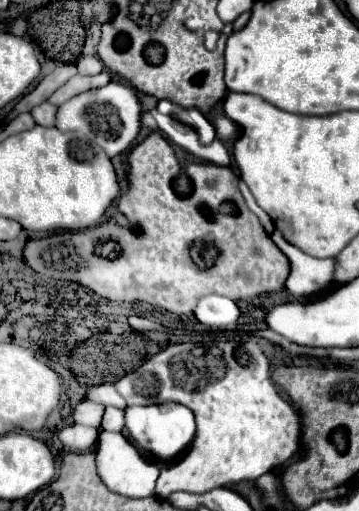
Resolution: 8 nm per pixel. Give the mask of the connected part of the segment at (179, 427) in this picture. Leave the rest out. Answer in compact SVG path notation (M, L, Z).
M162 403L162 405L150 405L150 407L126 407L124 409L126 419L126 433L132 439L132 443L148 453L152 453L160 461L172 461L176 455L180 455L194 437L194 415L188 407L180 403Z

